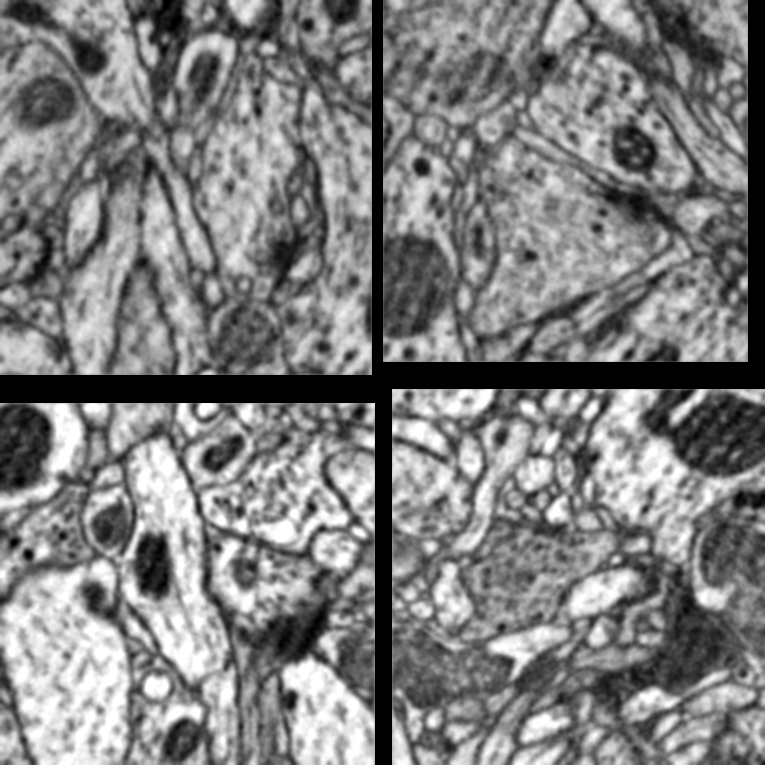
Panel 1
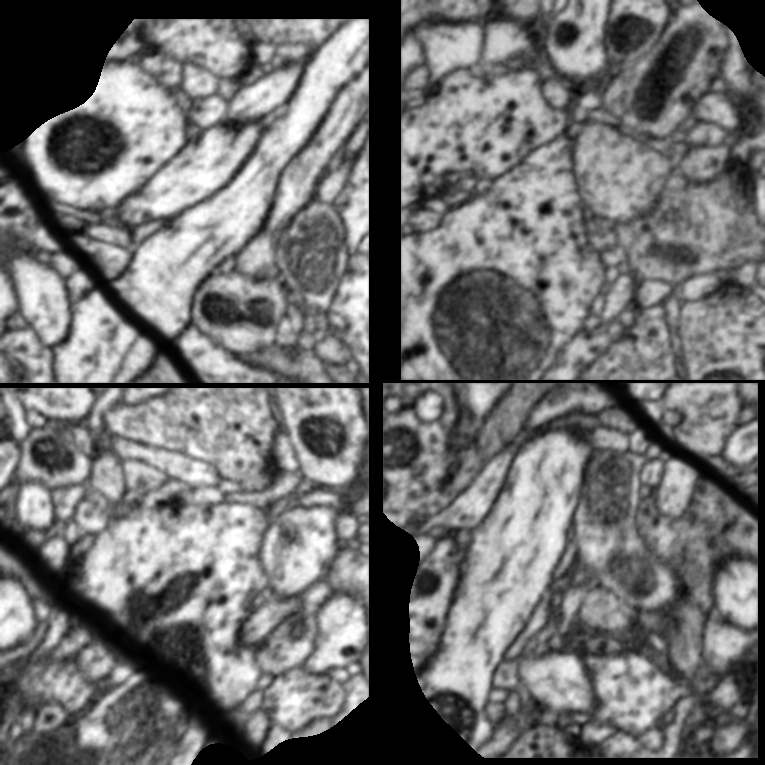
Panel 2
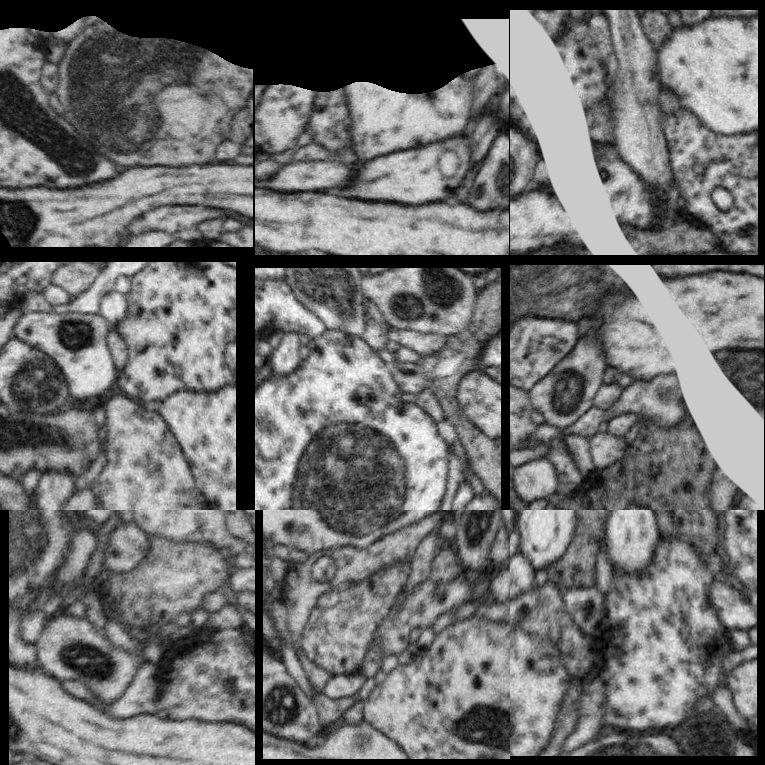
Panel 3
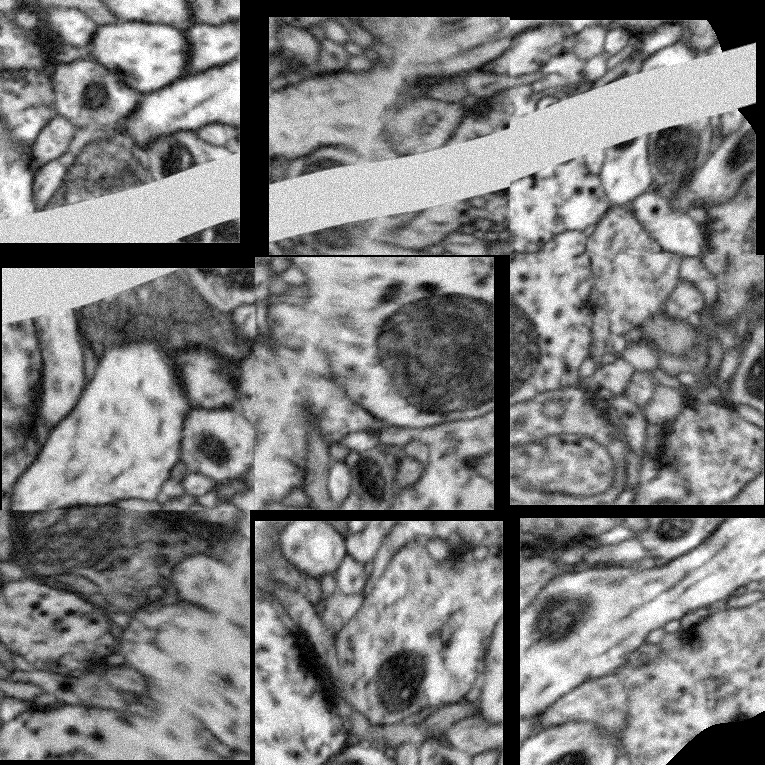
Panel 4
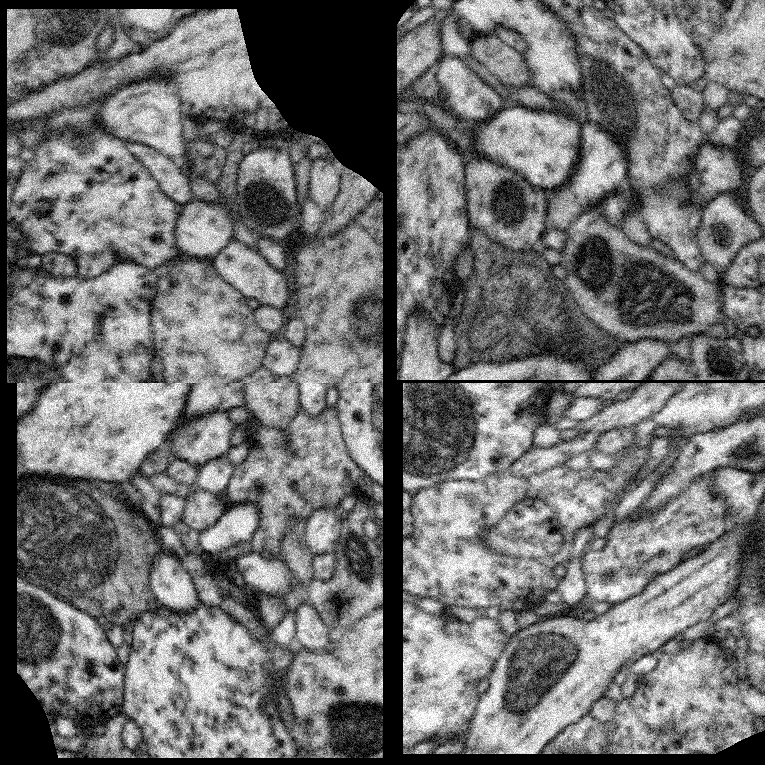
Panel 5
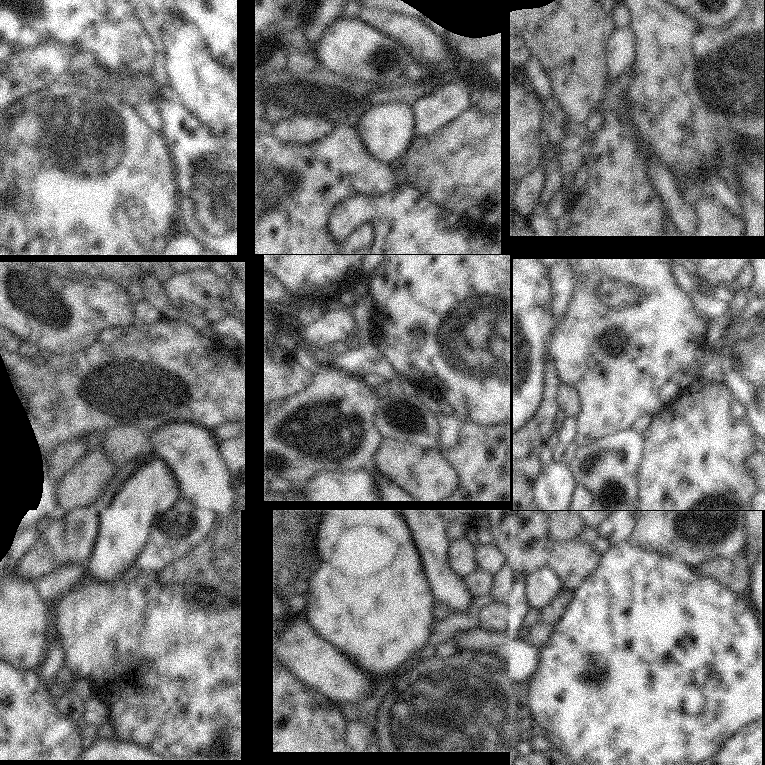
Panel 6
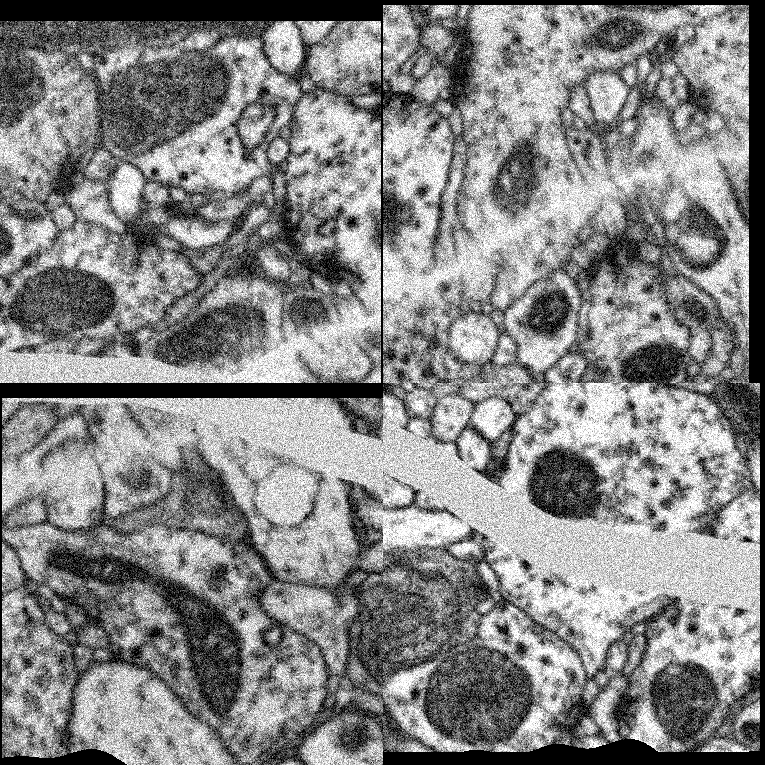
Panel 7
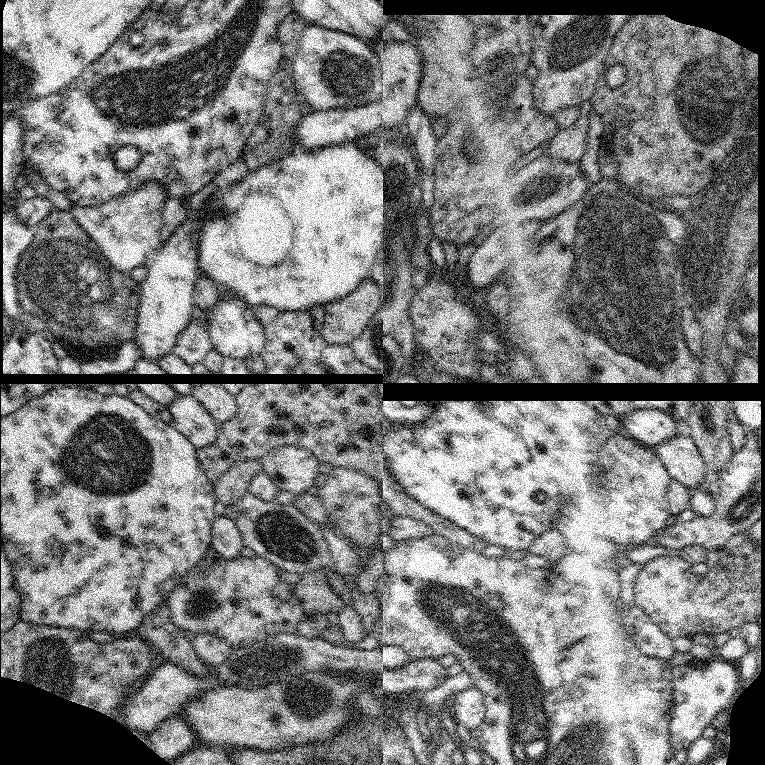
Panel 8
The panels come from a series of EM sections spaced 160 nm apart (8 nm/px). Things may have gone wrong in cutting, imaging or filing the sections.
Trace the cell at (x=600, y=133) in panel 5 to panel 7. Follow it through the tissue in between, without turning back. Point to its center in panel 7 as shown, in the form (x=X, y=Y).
(x=111, y=424)

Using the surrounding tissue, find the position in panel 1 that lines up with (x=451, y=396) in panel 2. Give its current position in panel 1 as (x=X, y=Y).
(x=193, y=681)

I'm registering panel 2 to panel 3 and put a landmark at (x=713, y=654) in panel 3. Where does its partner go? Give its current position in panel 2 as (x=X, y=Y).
(x=746, y=704)

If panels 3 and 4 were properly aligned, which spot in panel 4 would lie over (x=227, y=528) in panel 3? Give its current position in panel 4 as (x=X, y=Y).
(x=611, y=318)

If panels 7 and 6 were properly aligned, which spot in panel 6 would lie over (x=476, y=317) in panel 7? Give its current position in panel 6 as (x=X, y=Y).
(x=553, y=466)

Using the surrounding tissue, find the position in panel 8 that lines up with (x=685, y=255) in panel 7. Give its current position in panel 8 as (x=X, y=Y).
(x=306, y=684)

